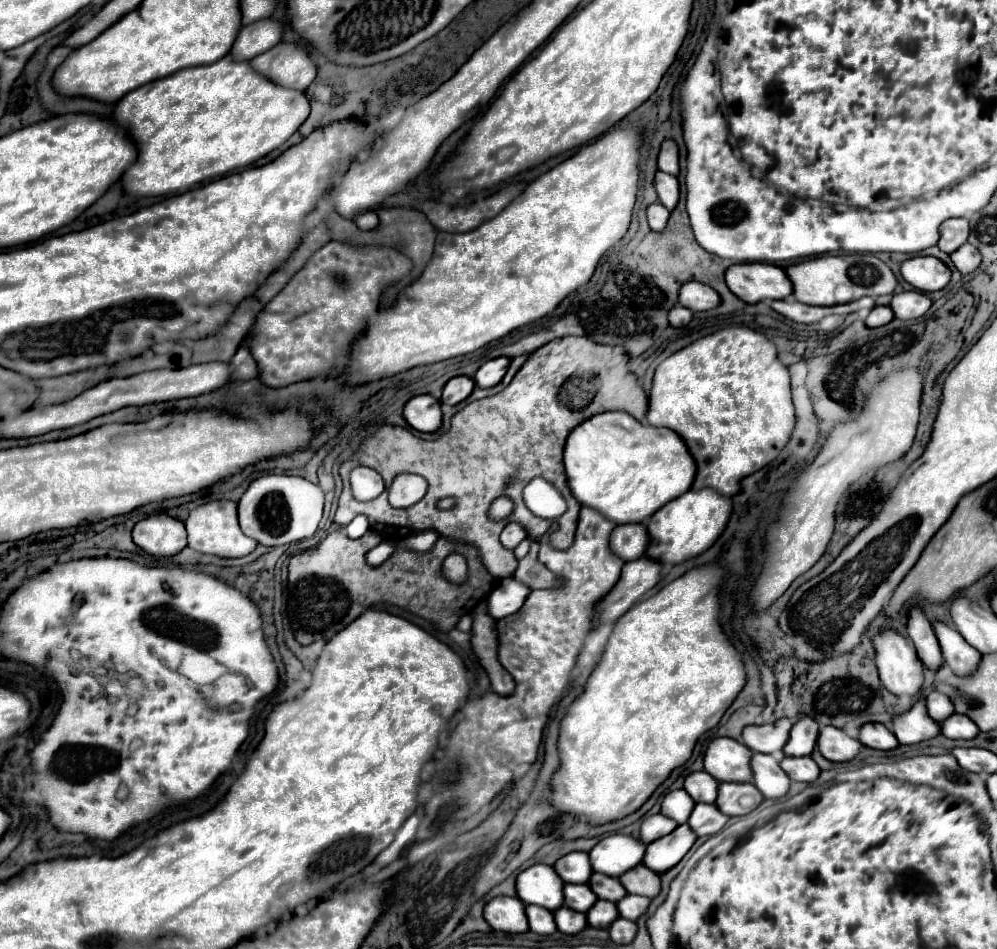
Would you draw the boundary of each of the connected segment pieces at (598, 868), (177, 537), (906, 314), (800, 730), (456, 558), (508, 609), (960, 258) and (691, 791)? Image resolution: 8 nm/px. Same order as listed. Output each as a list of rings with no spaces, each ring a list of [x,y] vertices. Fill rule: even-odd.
[[[625,834],[607,836],[589,852],[593,871],[615,878],[639,866],[643,856],[645,856],[645,844]]]
[[[151,516],[135,524],[133,542],[151,556],[175,556],[187,546],[187,532],[183,522],[171,516]]]
[[[919,290],[895,294],[891,300],[891,308],[895,312],[895,318],[899,318],[899,320],[915,320],[915,318],[923,316],[931,308],[931,304],[933,304],[931,298],[927,298]]]
[[[801,716],[791,728],[791,736],[783,748],[783,754],[785,756],[807,756],[807,754],[811,754],[815,744],[817,744],[817,734],[819,734],[819,724],[809,716]]]
[[[459,552],[449,554],[443,562],[443,574],[453,582],[461,582],[463,578],[467,578],[467,558]]]
[[[505,578],[501,580],[489,594],[489,614],[495,620],[501,620],[505,616],[511,616],[513,612],[517,612],[525,598],[529,594],[529,588],[521,582],[517,582],[515,578]]]
[[[963,244],[951,254],[951,260],[961,274],[971,274],[981,264],[981,254],[973,244]]]
[[[693,772],[685,778],[685,792],[695,802],[713,804],[717,798],[717,786],[719,786],[719,782],[707,772]]]

